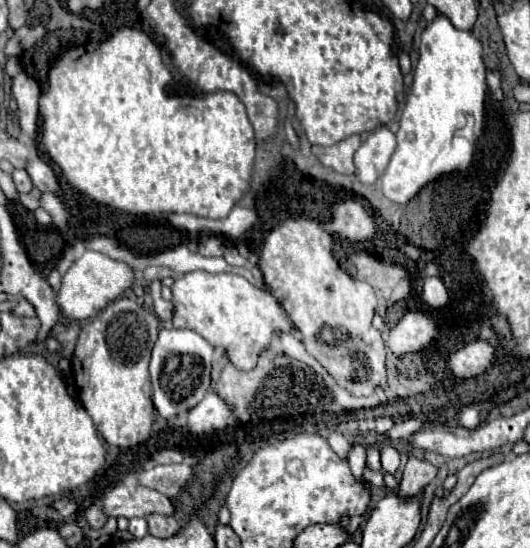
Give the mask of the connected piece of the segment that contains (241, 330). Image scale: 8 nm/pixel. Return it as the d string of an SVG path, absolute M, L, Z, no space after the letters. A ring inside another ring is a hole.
M189 271L173 281L171 293L175 305L175 327L189 327L211 345L223 347L239 369L253 369L261 349L269 347L273 331L293 329L285 309L281 309L279 301L267 289L259 289L235 273ZM205 301L213 301L213 307L207 307Z

